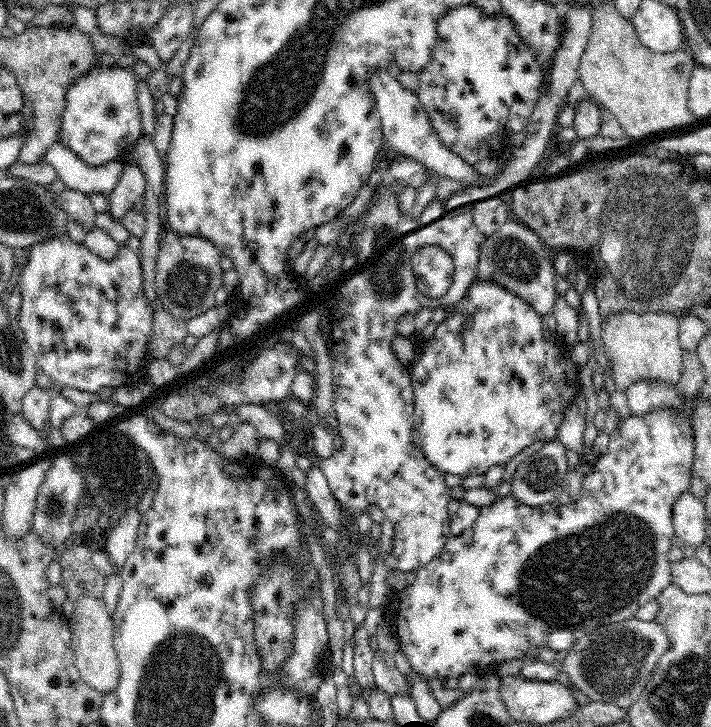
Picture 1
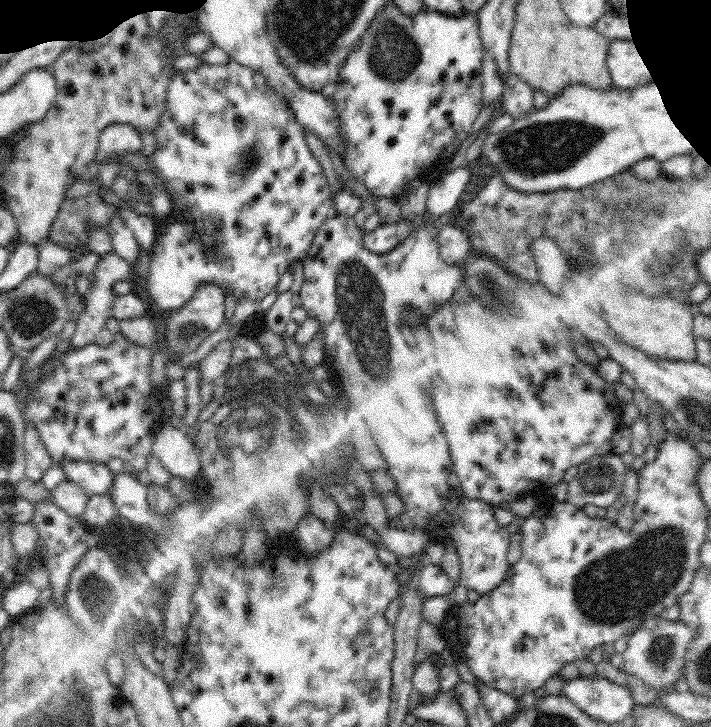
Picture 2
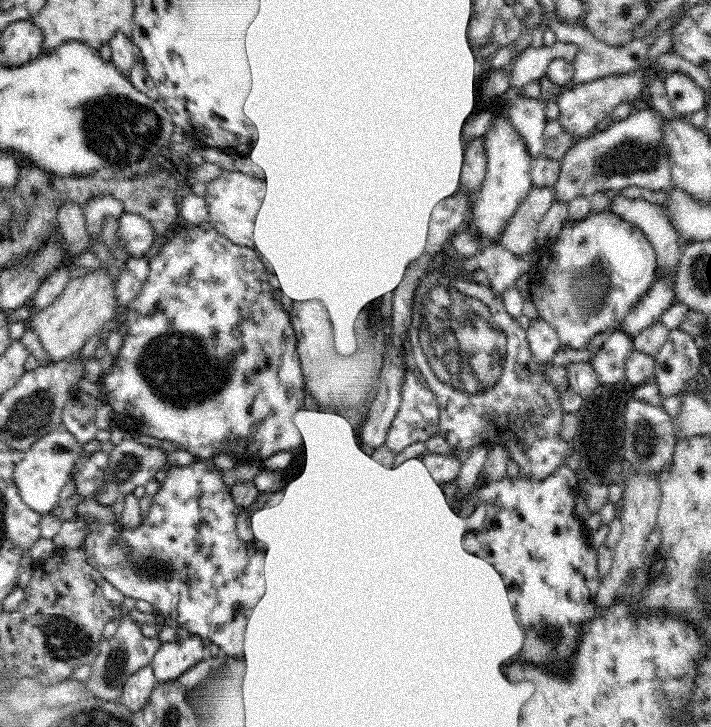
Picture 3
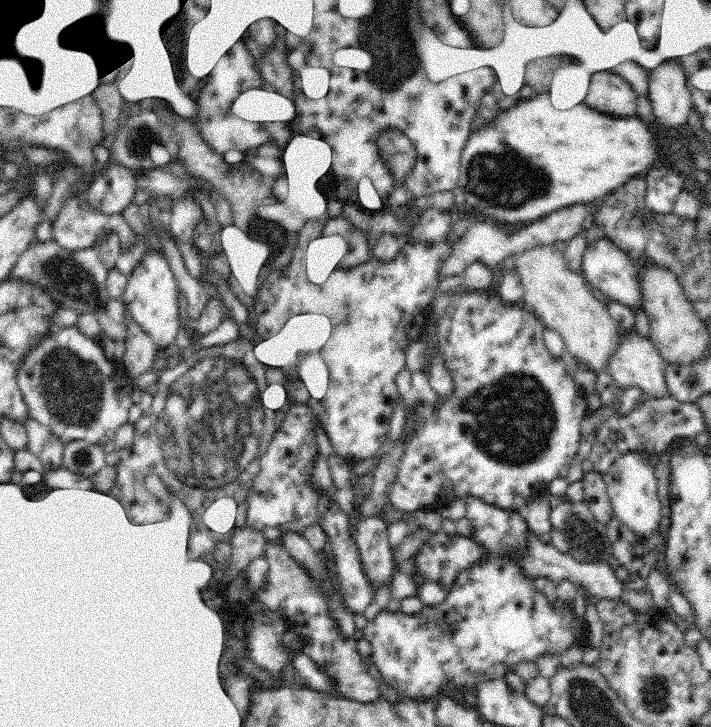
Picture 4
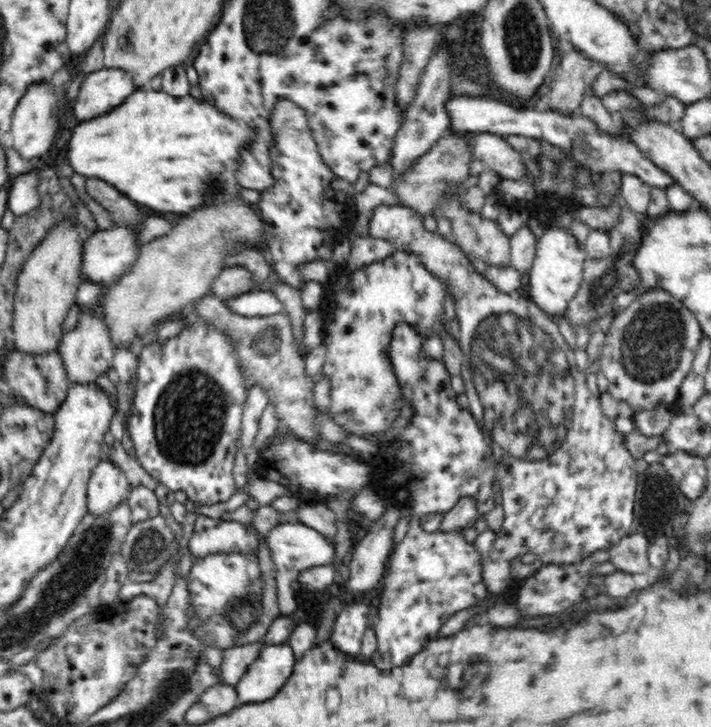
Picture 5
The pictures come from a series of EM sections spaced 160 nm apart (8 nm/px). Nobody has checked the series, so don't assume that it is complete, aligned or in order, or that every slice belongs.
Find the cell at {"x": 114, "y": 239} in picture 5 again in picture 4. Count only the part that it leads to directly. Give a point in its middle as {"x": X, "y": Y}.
{"x": 606, "y": 267}

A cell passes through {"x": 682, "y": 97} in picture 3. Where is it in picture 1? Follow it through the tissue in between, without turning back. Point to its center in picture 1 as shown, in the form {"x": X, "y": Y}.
{"x": 4, "y": 152}

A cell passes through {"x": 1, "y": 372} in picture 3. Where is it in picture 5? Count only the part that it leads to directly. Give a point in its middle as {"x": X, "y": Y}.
{"x": 83, "y": 354}

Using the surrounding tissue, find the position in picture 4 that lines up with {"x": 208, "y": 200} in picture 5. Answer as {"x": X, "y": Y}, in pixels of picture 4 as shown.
{"x": 496, "y": 204}

